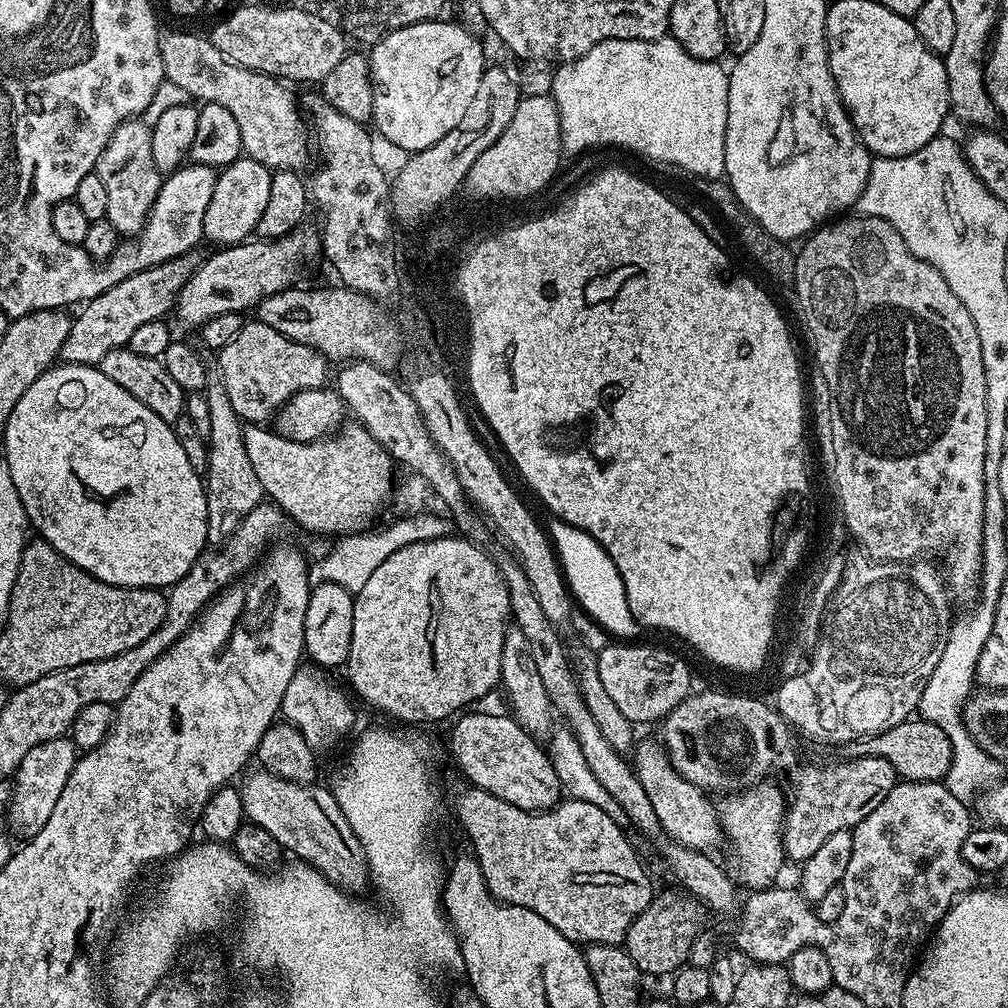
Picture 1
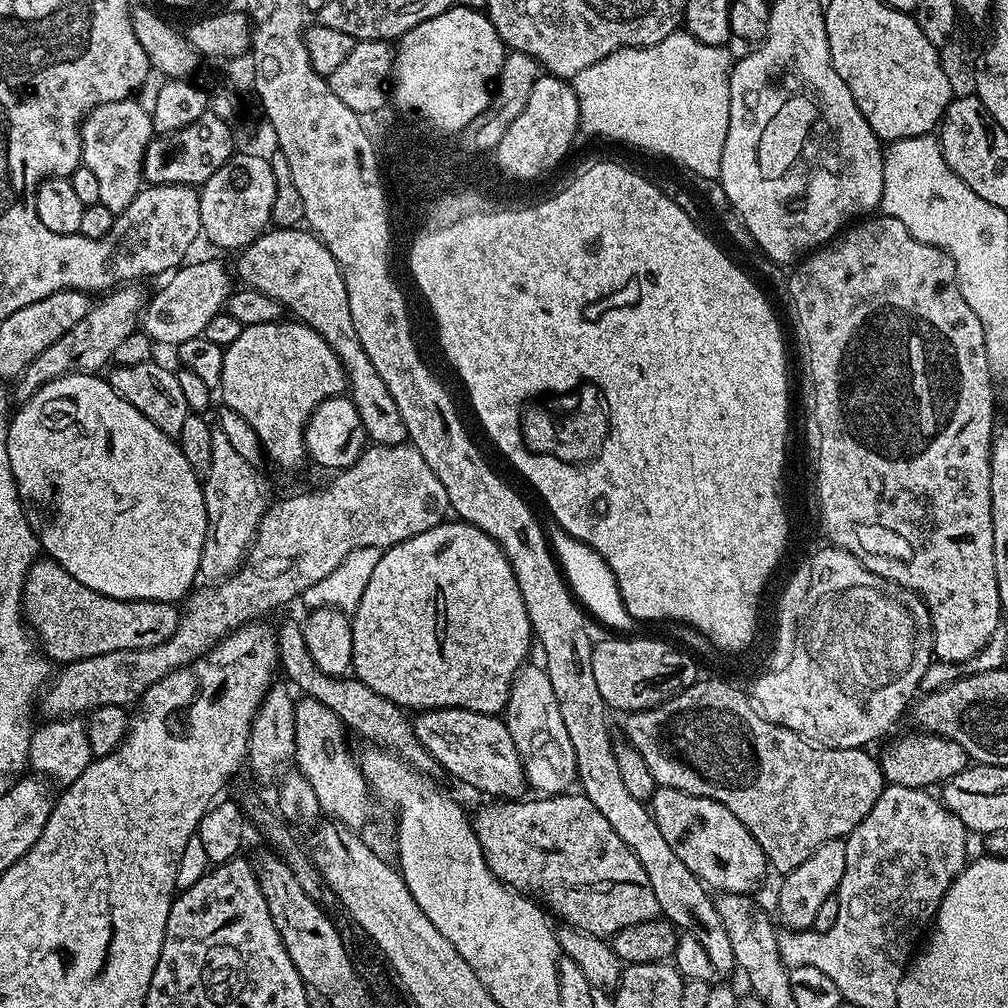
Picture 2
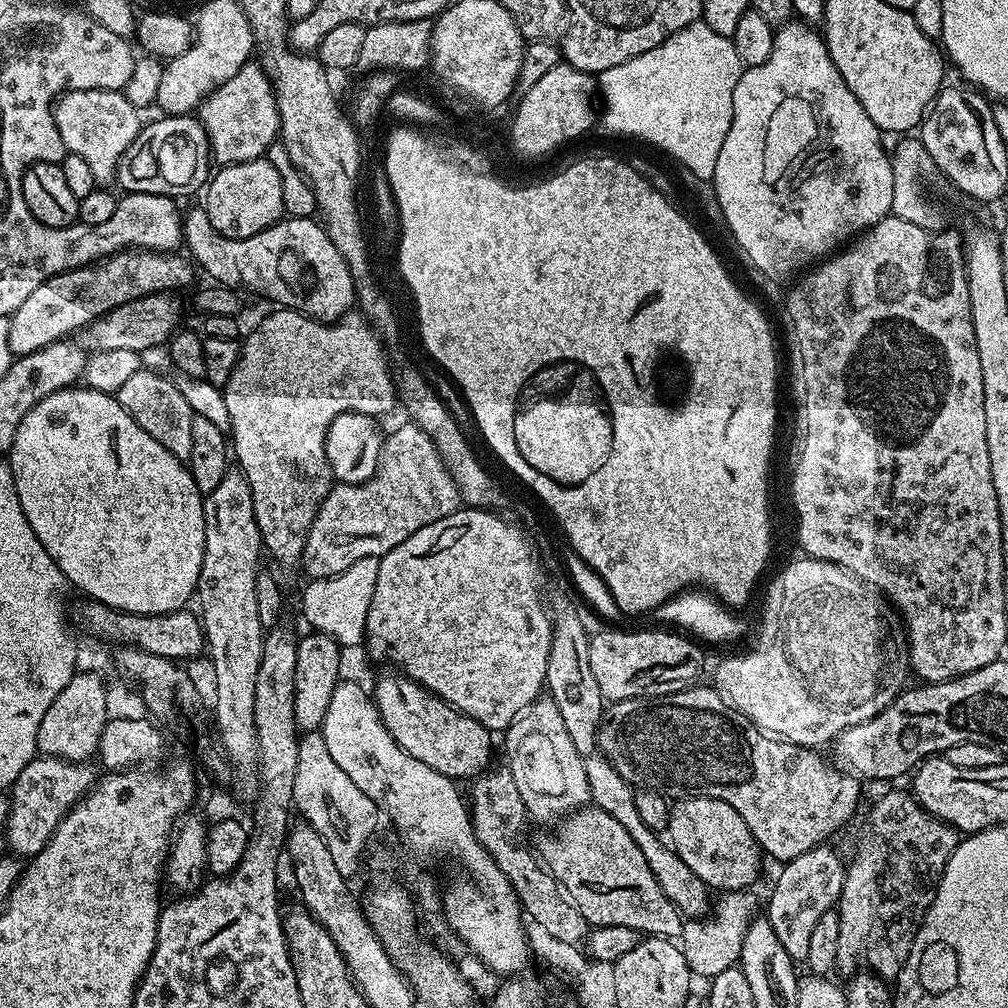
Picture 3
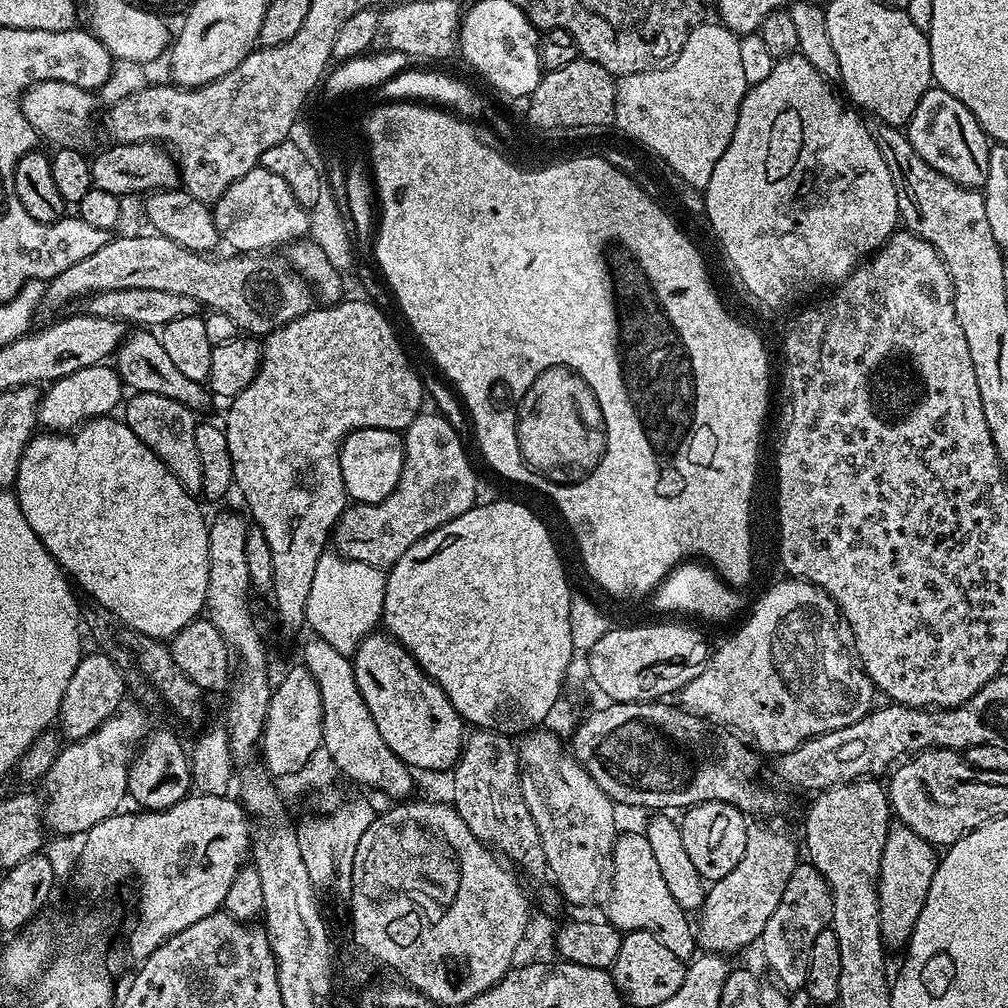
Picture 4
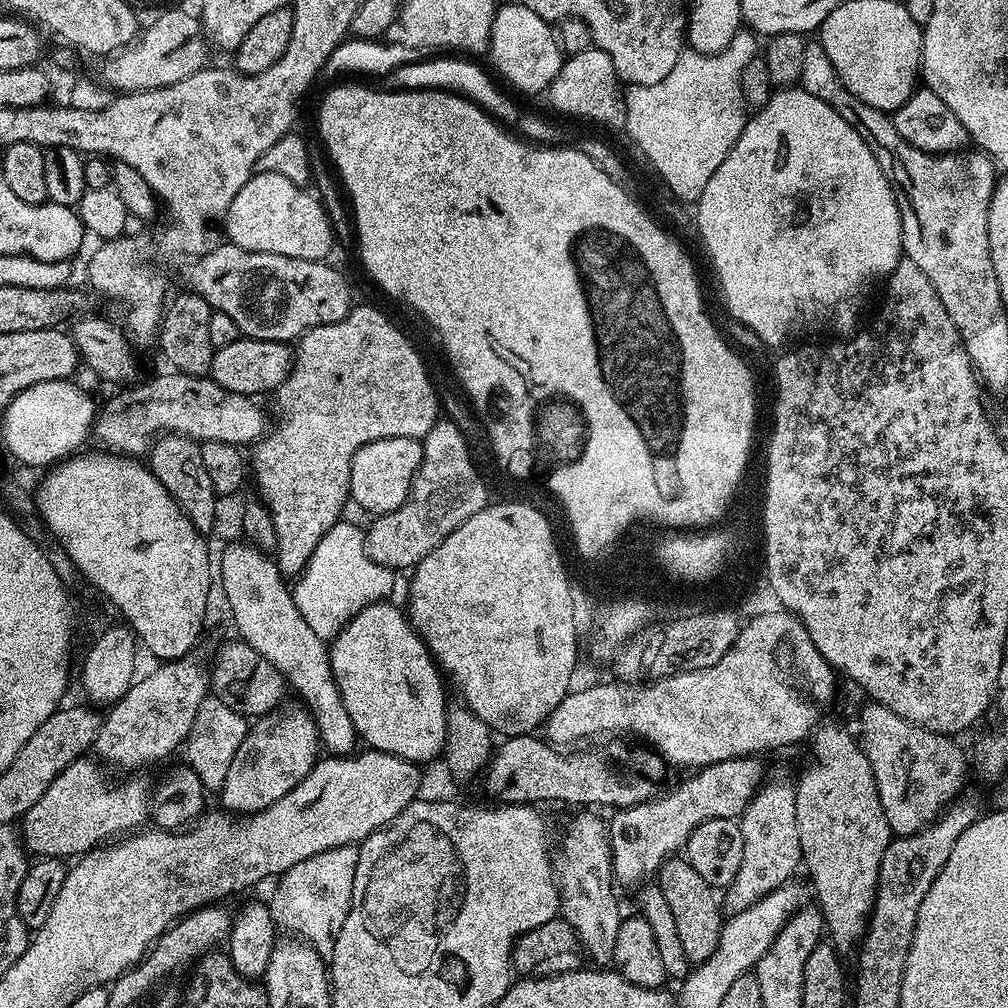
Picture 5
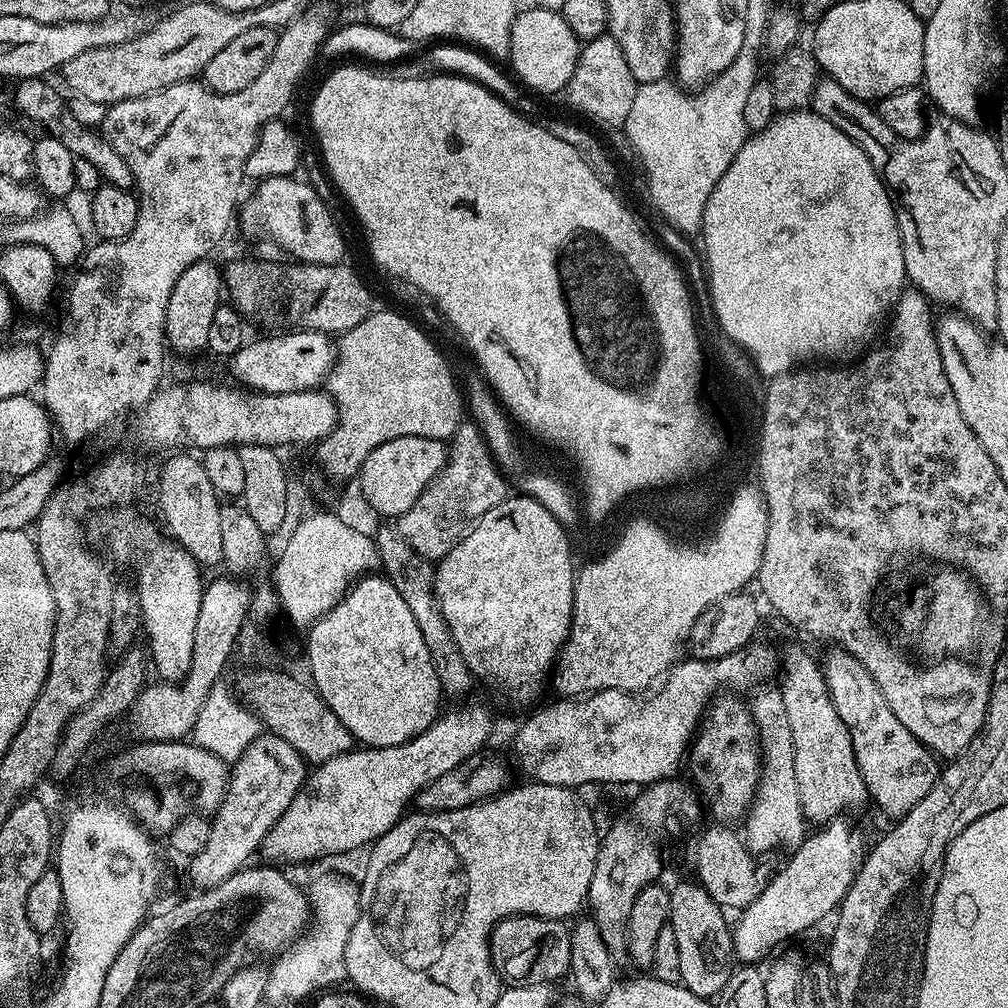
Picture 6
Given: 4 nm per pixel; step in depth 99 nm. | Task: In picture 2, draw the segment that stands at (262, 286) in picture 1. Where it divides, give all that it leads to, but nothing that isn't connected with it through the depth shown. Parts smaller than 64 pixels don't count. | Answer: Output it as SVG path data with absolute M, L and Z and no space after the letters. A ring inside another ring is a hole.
M200 260L197 264L188 262L175 269L175 271L163 281L165 284L162 285L153 296L151 293L150 299L145 303L143 313L138 321L139 327L157 345L169 344L169 346L175 346L186 342L186 338L202 336L206 322L210 322L210 318L214 318L220 313L225 307L229 296L234 291L234 285L232 285L232 280L234 284L234 276L229 269L228 272L216 260Z

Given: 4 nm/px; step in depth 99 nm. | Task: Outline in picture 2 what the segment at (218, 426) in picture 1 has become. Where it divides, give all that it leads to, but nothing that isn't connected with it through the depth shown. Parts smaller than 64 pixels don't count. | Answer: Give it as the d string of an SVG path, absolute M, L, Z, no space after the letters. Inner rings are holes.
M214 430L211 434L213 452L210 470L204 473L204 501L207 510L207 534L199 559L200 576L219 582L231 576L243 563L264 516L268 500L256 476L257 469L230 445L226 434Z

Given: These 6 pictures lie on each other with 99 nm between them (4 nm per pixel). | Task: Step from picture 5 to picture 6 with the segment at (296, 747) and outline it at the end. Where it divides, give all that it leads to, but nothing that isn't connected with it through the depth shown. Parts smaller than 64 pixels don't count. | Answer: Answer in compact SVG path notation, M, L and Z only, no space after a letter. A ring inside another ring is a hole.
M261 734L254 742L250 742L248 749L231 765L228 773L228 792L210 820L209 842L203 846L200 853L187 861L188 876L192 879L193 889L216 888L226 882L226 878L245 867L251 861L248 859L255 852L257 855L261 851L266 834L276 825L278 818L282 818L286 806L290 806L292 799L304 787L305 779L306 762L300 757L298 750L290 746L290 742L271 734Z

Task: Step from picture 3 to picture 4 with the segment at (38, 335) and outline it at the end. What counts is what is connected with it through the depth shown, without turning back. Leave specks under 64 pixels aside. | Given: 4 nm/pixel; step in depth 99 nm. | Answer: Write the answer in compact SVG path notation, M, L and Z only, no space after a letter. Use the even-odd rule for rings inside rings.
M147 234L148 236L120 236L117 240L112 240L109 244L101 246L97 252L89 251L78 262L74 262L66 270L62 270L62 274L58 274L53 280L47 281L44 289L43 307L48 308L64 308L71 300L83 301L85 298L96 295L97 292L106 292L108 290L164 290L170 291L171 294L185 295L189 298L196 298L199 304L205 309L213 308L216 312L221 312L228 320L233 320L237 324L239 331L244 334L251 334L256 338L263 338L269 332L273 332L276 328L286 326L286 322L290 322L294 318L298 318L302 314L311 312L314 307L314 293L308 283L302 279L297 272L292 271L283 259L275 260L272 254L228 254L232 256L224 256L221 260L215 260L215 255L205 254L203 252L195 252L194 250L186 250L182 246L178 246L178 242L170 242L170 238L165 236L157 236L155 234Z

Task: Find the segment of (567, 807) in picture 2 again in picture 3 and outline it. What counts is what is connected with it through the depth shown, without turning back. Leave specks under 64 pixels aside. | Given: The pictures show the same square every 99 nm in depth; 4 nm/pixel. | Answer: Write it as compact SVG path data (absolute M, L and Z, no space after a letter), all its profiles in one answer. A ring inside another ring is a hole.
M585 806L569 812L556 828L553 836L544 840L542 860L552 869L557 880L568 891L568 896L578 906L584 919L592 926L630 926L635 932L649 936L675 937L682 927L682 913L666 898L660 883L654 878L638 842L626 834L622 822L606 810Z

